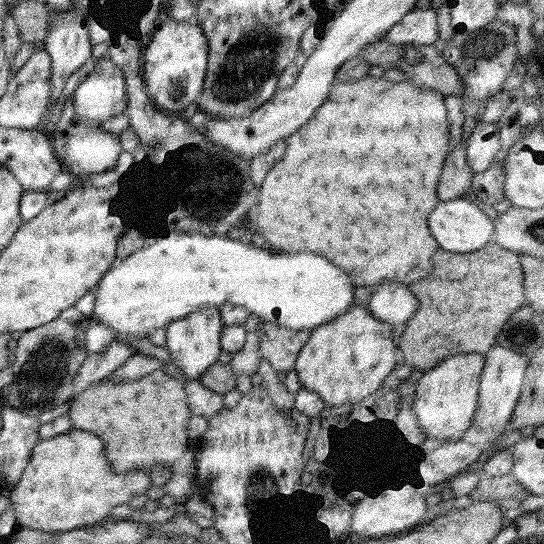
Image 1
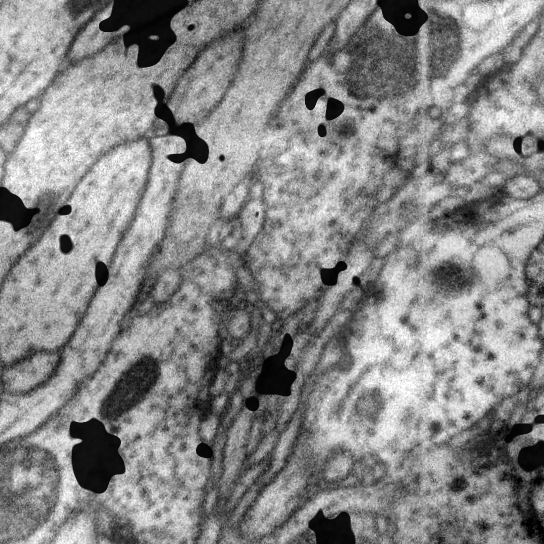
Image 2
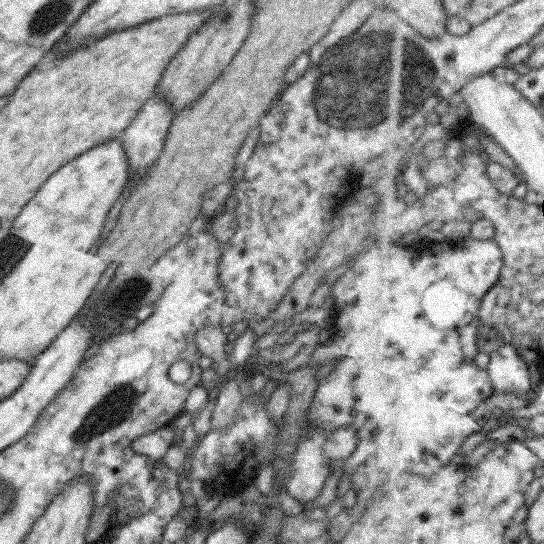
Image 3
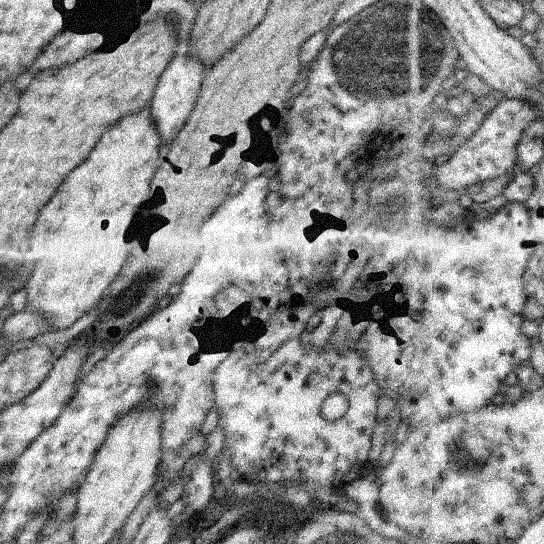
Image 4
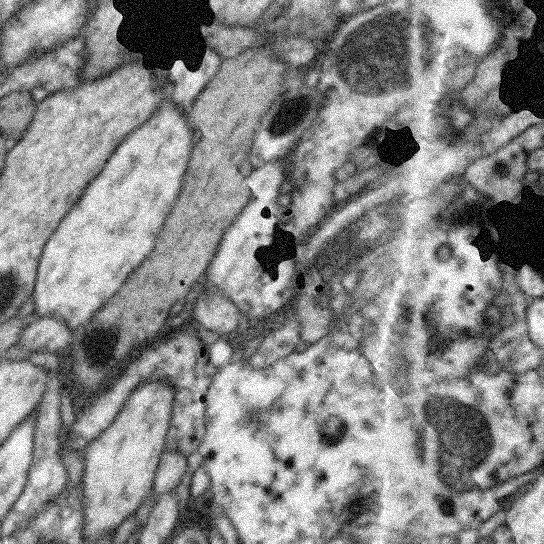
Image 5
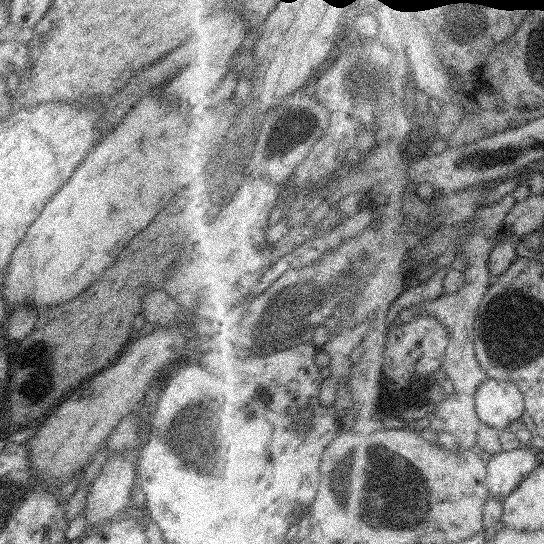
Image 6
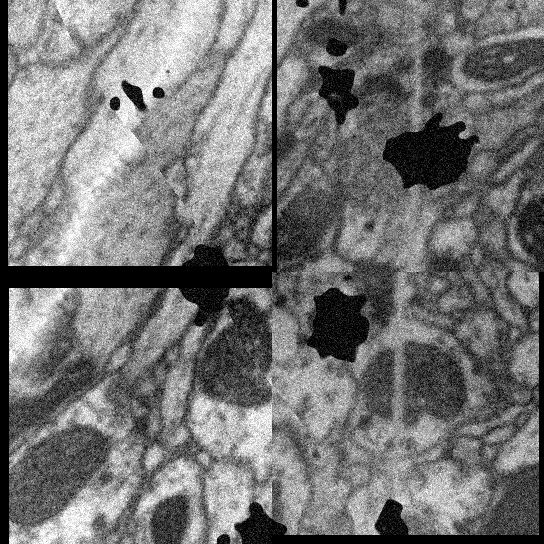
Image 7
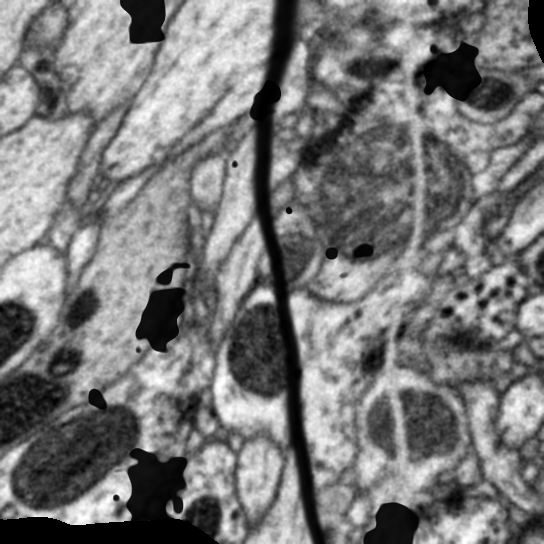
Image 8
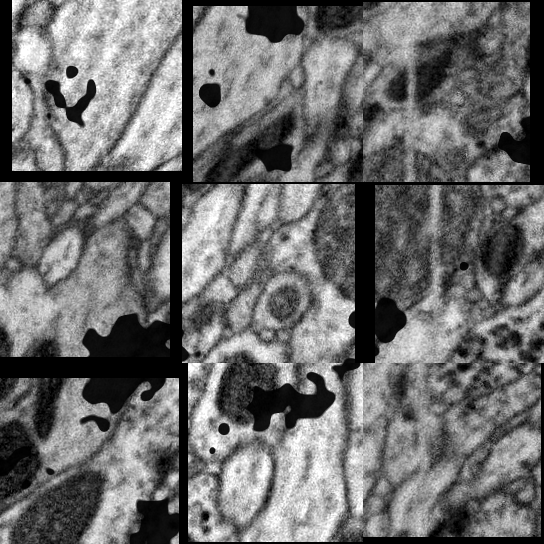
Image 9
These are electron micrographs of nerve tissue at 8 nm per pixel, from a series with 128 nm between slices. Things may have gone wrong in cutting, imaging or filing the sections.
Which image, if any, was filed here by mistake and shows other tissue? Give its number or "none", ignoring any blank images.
1

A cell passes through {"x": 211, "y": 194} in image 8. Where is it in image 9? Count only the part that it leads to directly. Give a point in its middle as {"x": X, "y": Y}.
{"x": 161, "y": 195}

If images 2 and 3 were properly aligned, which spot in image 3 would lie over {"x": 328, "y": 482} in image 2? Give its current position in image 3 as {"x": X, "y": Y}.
{"x": 296, "y": 516}

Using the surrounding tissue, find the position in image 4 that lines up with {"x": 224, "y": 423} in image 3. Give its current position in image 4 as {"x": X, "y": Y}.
{"x": 259, "y": 394}

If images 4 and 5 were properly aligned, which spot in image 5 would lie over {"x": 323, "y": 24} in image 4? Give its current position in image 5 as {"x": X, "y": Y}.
{"x": 324, "y": 24}

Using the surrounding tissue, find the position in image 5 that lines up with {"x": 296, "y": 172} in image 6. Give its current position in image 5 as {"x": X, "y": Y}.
{"x": 315, "y": 136}

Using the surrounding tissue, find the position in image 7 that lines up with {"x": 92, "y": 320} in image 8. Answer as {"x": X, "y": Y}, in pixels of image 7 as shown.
{"x": 71, "y": 331}

